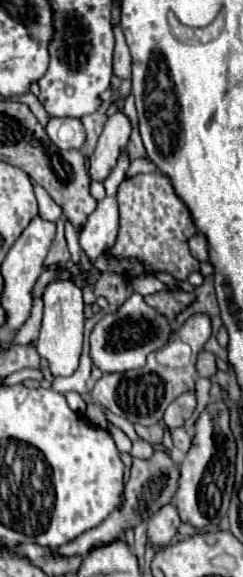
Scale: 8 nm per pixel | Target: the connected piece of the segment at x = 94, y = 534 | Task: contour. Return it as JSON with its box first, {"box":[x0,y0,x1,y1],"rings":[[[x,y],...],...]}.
{"box":[53,451,179,557],"rings":[[[155,451],[151,459],[133,459],[131,475],[125,485],[125,501],[101,525],[85,531],[81,537],[73,539],[71,543],[61,545],[59,549],[55,549],[53,555],[87,557],[97,547],[105,547],[115,541],[123,541],[127,529],[135,529],[141,521],[149,521],[151,515],[157,513],[157,509],[161,509],[161,505],[169,505],[175,501],[177,485],[179,485],[179,465],[171,459],[171,455],[167,451]]]}

